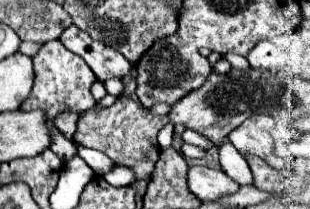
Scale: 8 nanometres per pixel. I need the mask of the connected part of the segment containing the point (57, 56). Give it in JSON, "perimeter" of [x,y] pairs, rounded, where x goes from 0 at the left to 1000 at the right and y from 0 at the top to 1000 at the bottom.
{"perimeter":[[[187,191],[142,211],[123,239],[123,258],[103,273],[103,297],[113,349],[110,402],[90,474],[65,507],[65,526],[77,526],[77,536],[142,526],[155,545],[155,565],[174,574],[174,555],[187,536],[206,536],[206,526],[271,536],[310,498],[310,478],[290,440],[290,411],[310,392],[303,344],[277,316],[277,297],[258,268],[213,239]]]}

